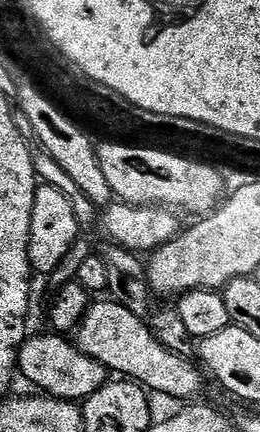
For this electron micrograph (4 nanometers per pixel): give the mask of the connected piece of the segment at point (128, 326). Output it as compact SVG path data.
M94 300L77 325L75 344L83 355L89 355L91 359L103 363L110 374L135 381L150 394L162 393L165 397L174 397L181 401L177 403L189 403L200 398L197 397L201 393L198 366L193 366L186 356L172 353L153 334L145 317L127 311L127 307L123 307L118 301Z

